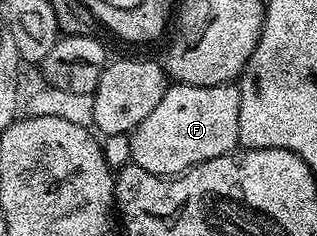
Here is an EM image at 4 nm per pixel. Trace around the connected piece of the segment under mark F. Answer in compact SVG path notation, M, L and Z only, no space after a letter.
M175 82L167 86L156 109L152 109L152 113L148 113L148 117L144 117L144 121L140 121L140 125L135 127L130 135L130 162L153 175L181 175L183 171L195 167L198 163L212 161L212 157L220 157L235 150L239 146L239 137L240 93L237 86L221 83L205 87Z

